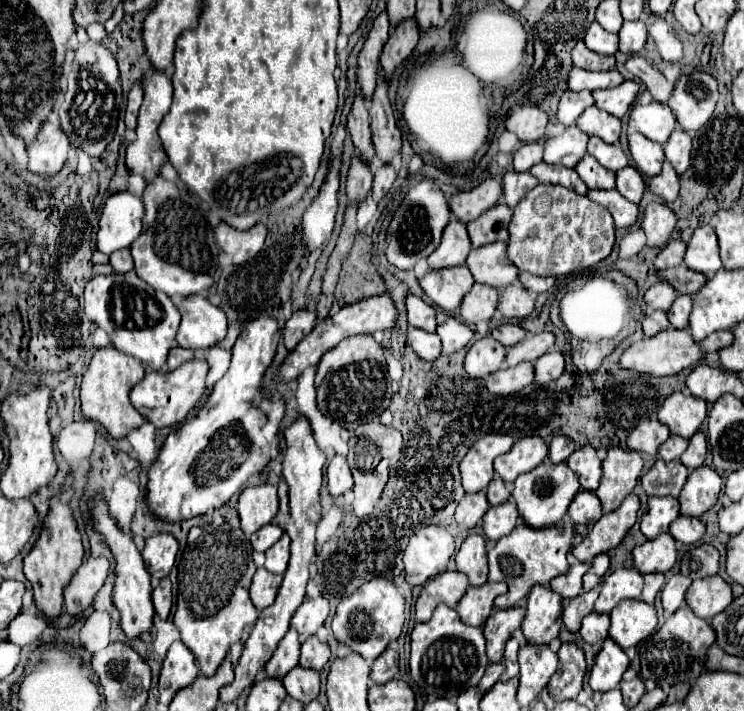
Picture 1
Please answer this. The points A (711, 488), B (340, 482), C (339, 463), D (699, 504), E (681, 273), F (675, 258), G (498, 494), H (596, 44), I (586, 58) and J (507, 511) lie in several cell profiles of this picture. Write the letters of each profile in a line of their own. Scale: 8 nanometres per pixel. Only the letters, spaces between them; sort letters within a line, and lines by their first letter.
A D
B C
E
F
G
H
I
J

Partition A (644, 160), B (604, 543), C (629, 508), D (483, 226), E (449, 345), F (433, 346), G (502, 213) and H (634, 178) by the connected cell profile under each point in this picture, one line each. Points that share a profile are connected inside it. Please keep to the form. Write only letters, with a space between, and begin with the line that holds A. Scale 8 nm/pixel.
A
B C
D G
E
F
H

